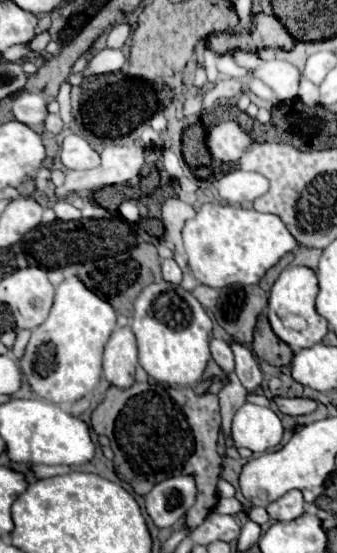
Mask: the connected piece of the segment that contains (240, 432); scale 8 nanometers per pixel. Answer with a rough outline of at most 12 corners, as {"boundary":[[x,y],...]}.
{"boundary":[[247,402],[235,412],[237,448],[269,452],[283,426],[271,408]]}

